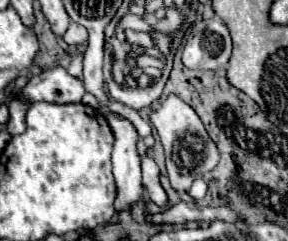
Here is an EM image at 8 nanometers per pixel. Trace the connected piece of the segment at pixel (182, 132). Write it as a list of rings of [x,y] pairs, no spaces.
[[[169,95],[155,109],[151,109],[149,121],[157,129],[159,139],[165,147],[165,157],[167,157],[165,163],[167,163],[169,183],[177,193],[183,195],[189,191],[189,187],[197,175],[203,175],[217,165],[217,161],[219,161],[217,147],[209,139],[199,115],[185,101],[181,101],[177,95]]]

